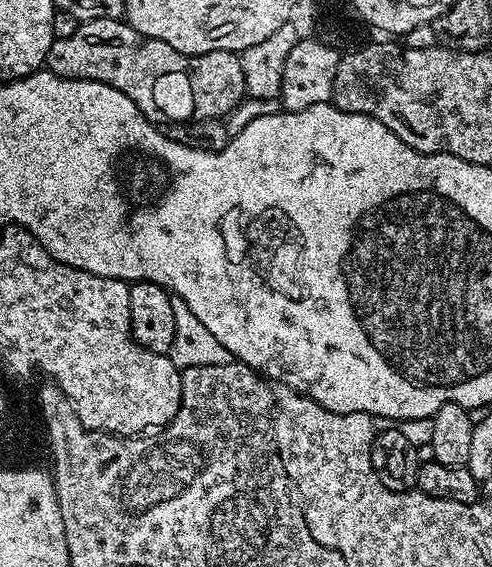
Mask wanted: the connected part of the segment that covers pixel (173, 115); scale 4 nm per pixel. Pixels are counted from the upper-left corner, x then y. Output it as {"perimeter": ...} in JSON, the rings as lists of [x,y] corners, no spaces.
{"perimeter":[[[113,17],[82,22],[79,29],[69,35],[69,39],[56,37],[49,47],[46,68],[65,79],[96,81],[109,87],[117,87],[121,95],[129,95],[129,99],[137,103],[140,113],[152,123],[223,119],[243,102],[247,92],[240,54],[209,51],[187,57],[181,51],[173,51],[169,43],[161,43],[161,39],[149,39],[127,24],[126,20]]]}

